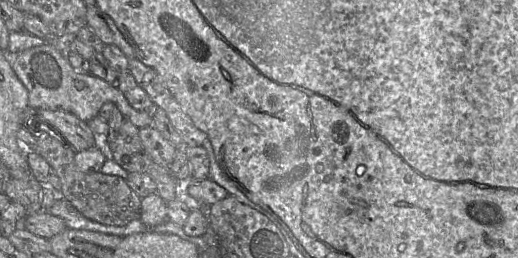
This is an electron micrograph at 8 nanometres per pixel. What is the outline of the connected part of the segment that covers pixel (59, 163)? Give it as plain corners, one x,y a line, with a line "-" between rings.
28,106
22,114
21,127
30,131
35,139
35,152
42,156
59,177
60,198
66,200
83,217
109,226
124,226
140,218
141,198
126,180
102,172
84,173
74,163
75,150
49,125
39,119
36,109

